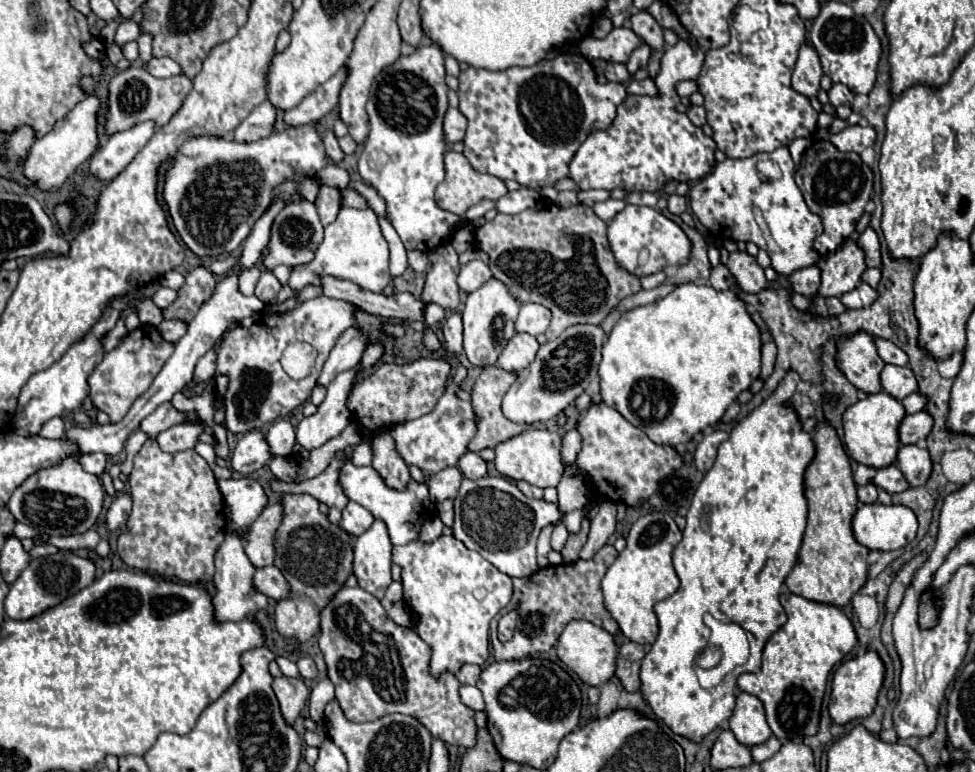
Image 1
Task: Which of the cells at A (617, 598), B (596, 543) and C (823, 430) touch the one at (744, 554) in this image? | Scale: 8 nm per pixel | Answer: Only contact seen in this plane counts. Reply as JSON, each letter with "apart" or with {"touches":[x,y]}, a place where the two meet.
{"A":{"touches":[672,593]},"B":"apart","C":{"touches":[807,509]}}

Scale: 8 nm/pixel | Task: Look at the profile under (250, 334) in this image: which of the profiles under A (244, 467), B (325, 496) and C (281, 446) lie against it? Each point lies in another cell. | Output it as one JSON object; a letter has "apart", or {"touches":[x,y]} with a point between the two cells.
{"A":{"touches":[249,431]},"B":"apart","C":{"touches":[277,419]}}

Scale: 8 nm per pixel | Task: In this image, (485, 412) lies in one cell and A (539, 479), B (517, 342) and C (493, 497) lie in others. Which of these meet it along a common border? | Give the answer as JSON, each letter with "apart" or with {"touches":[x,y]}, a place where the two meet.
{"A":{"touches":[511,437]},"B":{"touches":[505,369]},"C":"apart"}

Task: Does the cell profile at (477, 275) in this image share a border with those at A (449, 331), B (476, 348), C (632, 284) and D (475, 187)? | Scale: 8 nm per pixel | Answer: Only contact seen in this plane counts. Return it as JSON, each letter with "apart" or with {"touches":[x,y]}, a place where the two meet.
{"A":"apart","B":{"touches":[479,286]},"C":{"touches":[490,270]},"D":"apart"}

